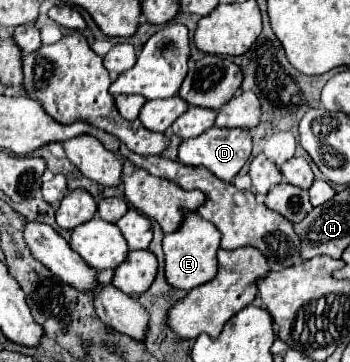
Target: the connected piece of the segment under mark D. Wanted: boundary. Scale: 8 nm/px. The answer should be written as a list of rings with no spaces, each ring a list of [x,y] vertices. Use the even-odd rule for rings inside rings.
[[[211,127],[209,131],[205,131],[205,135],[199,135],[195,139],[185,139],[179,147],[179,161],[183,165],[207,167],[213,175],[217,175],[221,181],[227,181],[227,183],[231,183],[233,177],[241,171],[249,155],[251,155],[251,135],[245,129]]]

